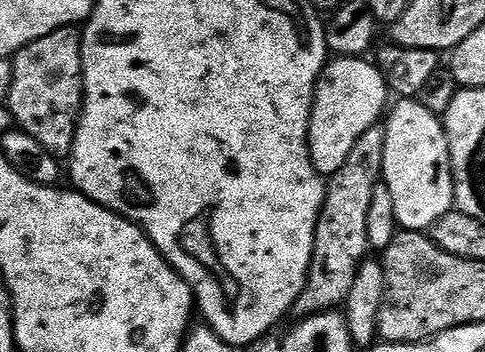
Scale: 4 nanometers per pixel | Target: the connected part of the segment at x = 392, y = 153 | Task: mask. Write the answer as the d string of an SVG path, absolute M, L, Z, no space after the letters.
M404 97L391 104L382 126L386 137L382 181L390 189L394 217L405 231L427 232L438 217L453 210L456 201L448 135L441 116L430 113L430 109L415 98Z

